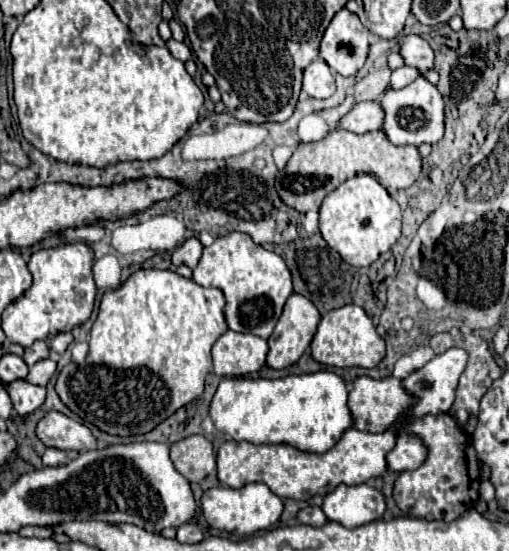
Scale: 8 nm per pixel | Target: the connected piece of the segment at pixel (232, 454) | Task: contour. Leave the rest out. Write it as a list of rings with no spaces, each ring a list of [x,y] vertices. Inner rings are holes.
[[[348,428],[340,442],[324,452],[310,454],[302,452],[288,444],[264,444],[256,446],[250,442],[228,440],[218,448],[218,480],[228,488],[242,488],[252,482],[266,484],[276,496],[292,498],[292,500],[310,500],[316,494],[326,496],[338,484],[362,484],[370,478],[378,478],[386,472],[386,454],[394,448],[396,430],[388,430],[384,434],[360,432],[356,428]]]

